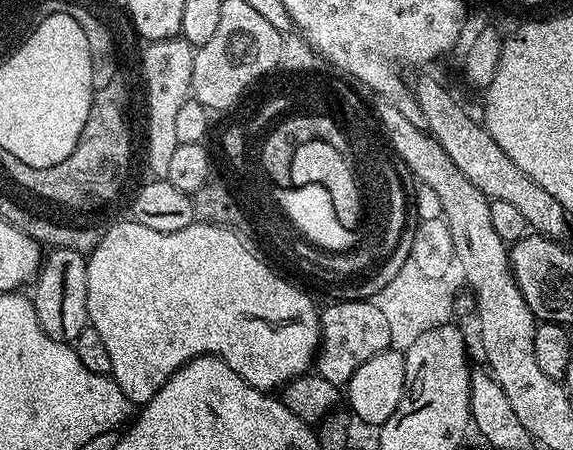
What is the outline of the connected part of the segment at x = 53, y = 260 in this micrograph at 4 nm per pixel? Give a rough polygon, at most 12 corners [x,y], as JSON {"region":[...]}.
{"region":[[51,249],[32,289],[53,341],[88,324],[86,258]]}

